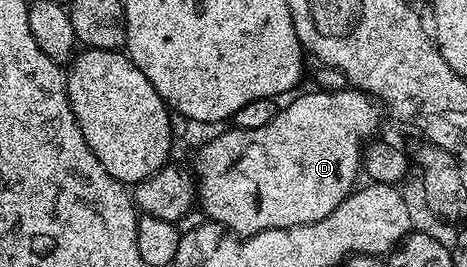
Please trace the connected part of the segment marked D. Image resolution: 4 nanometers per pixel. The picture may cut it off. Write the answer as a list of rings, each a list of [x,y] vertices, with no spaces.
[[[356,89],[344,90],[309,91],[298,99],[290,98],[290,103],[286,107],[284,104],[277,116],[260,129],[233,127],[207,140],[198,149],[192,167],[200,210],[212,222],[220,223],[238,237],[263,230],[305,226],[327,217],[358,186],[357,174],[360,176],[363,171],[363,148],[376,136],[373,134],[383,116],[373,96]]]

